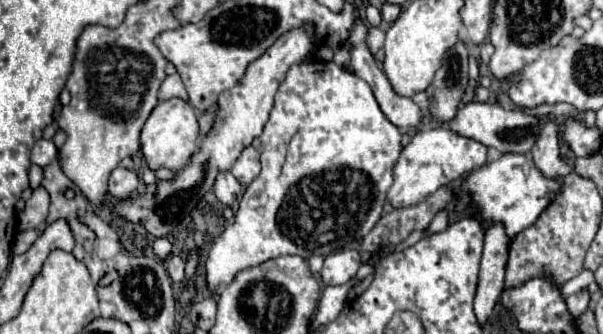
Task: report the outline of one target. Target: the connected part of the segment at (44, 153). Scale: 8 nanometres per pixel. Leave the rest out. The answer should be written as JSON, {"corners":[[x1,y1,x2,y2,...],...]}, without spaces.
{"corners":[[39,138,31,150,31,162,37,166,47,166,57,158,57,148,51,140]]}

